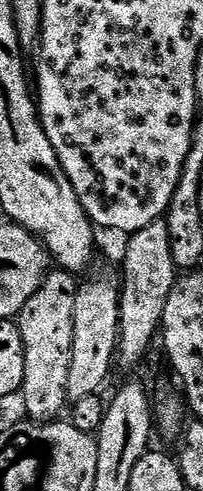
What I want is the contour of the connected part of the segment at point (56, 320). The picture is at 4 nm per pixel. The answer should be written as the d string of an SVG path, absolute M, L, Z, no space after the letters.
M51 270L46 273L40 290L24 306L16 318L20 338L24 338L24 382L20 399L26 407L31 421L54 422L65 410L70 400L68 394L68 374L72 366L72 346L74 345L74 315L76 314L76 294L79 277L73 272Z

